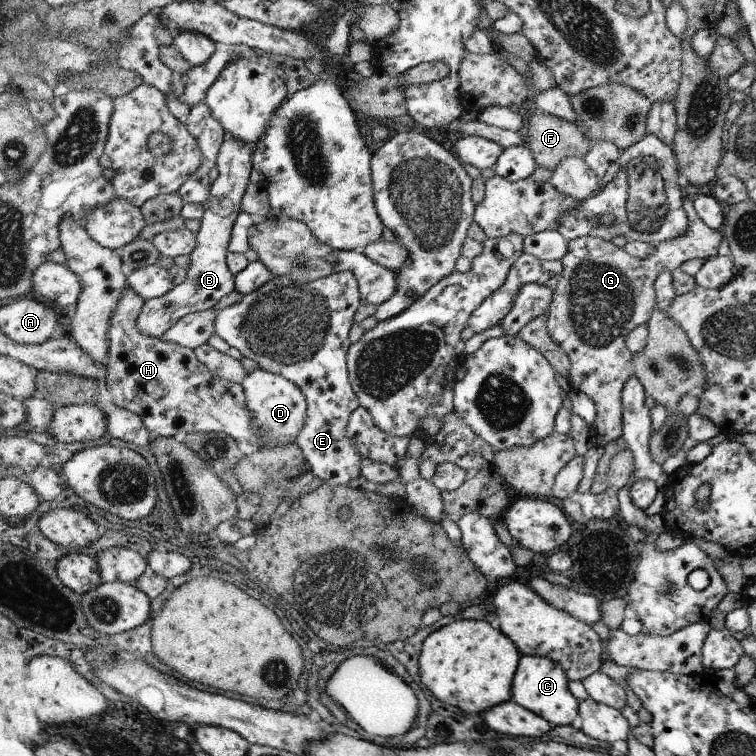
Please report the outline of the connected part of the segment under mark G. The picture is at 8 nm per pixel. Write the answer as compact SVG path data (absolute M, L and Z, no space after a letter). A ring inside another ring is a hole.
M689 188L685 199L687 211L691 212L691 228L684 237L659 243L651 257L639 258L626 253L611 241L601 237L573 239L569 242L568 253L562 258L563 274L553 289L553 298L546 313L546 325L551 340L566 353L571 365L569 378L572 389L586 394L597 407L594 425L590 425L590 446L604 447L622 434L622 388L635 374L632 354L626 348L626 336L636 328L648 324L656 308L654 283L660 272L674 271L691 259L706 260L718 254L722 231L709 228L693 208L694 190Z

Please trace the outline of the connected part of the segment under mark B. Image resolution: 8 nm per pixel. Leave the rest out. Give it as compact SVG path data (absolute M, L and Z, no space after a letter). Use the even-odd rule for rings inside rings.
M228 137L219 157L219 177L214 184L211 198L204 203L205 218L199 231L198 249L191 255L193 265L189 269L189 280L178 285L166 296L151 299L139 317L138 326L142 333L152 338L164 338L181 319L192 313L215 309L230 292L236 288L236 276L228 266L228 246L231 232L241 210L241 201L250 183L253 169L253 148L244 141Z

